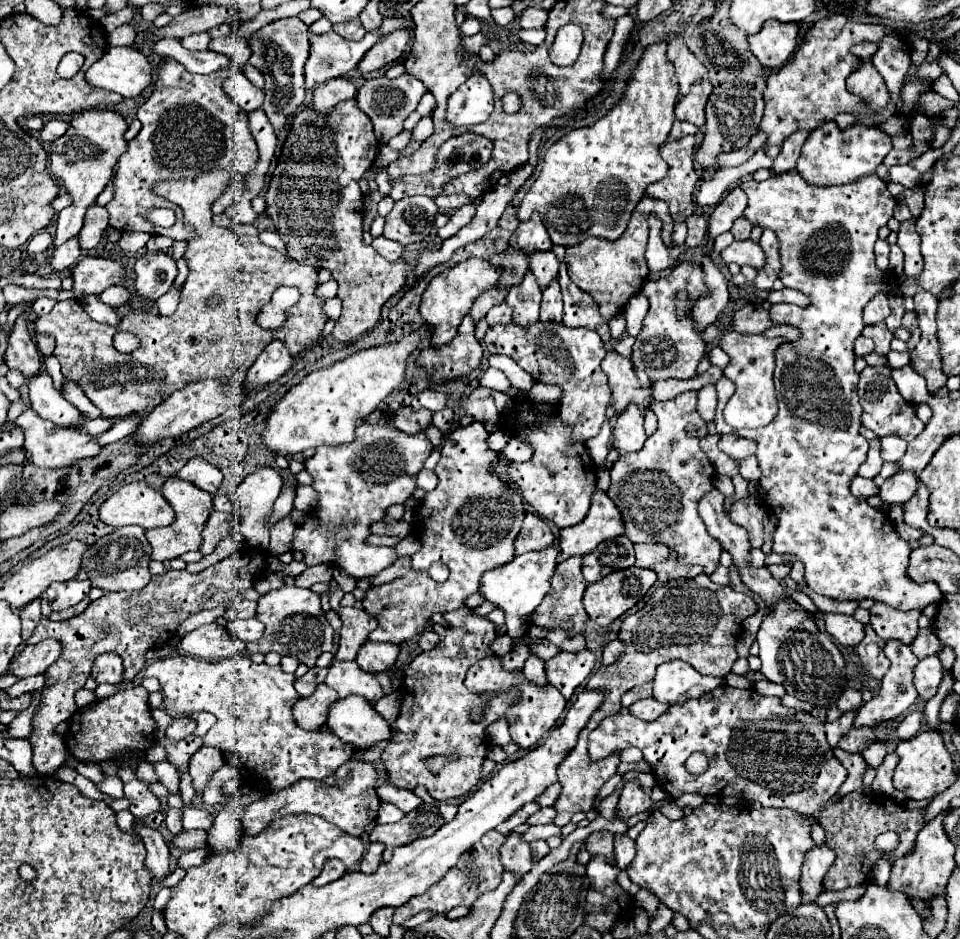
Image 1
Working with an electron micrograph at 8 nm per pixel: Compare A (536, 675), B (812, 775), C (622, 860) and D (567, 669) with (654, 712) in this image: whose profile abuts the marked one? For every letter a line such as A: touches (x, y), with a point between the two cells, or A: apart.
A: apart
B: touches (648, 721)
C: apart
D: apart

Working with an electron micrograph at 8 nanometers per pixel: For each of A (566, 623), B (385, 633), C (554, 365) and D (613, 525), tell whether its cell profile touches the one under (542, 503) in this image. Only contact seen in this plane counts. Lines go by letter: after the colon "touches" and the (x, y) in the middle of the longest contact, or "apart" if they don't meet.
A: apart
B: touches (516, 490)
C: touches (571, 431)
D: touches (585, 515)

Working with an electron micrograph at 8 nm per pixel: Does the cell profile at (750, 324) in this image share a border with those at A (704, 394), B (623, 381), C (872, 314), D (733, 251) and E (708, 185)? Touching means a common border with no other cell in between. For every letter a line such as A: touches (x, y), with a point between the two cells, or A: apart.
A: apart
B: apart
C: apart
D: apart
E: apart

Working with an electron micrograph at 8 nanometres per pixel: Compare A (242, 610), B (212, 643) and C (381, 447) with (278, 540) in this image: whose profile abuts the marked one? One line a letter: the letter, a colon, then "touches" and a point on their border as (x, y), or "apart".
A: apart
B: apart
C: touches (292, 538)

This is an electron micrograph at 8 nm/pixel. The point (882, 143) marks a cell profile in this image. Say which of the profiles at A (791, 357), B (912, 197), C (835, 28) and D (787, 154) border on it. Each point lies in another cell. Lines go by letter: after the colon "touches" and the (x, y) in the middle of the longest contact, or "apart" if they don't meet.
A: touches (830, 185)
B: apart
C: touches (821, 124)
D: touches (801, 149)

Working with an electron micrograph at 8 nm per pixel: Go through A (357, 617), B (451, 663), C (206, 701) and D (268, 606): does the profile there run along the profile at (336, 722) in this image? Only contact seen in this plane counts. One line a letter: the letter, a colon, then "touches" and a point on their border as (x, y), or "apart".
A: apart
B: touches (390, 731)
C: touches (341, 739)
D: apart

